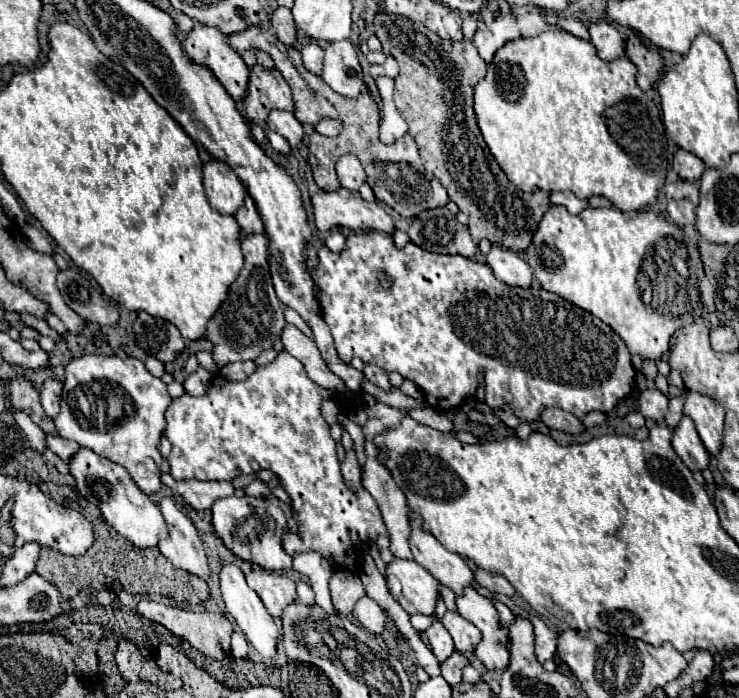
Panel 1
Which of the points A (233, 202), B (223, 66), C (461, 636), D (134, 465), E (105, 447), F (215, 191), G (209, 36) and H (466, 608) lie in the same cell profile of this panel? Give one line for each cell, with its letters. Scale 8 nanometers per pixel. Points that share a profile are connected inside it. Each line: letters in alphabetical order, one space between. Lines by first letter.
A F
B G
C
D E
H

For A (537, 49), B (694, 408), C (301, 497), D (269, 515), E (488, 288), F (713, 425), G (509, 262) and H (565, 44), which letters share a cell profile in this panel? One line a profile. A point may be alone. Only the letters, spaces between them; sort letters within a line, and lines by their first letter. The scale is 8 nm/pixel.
A H
B F
C
D
E
G

